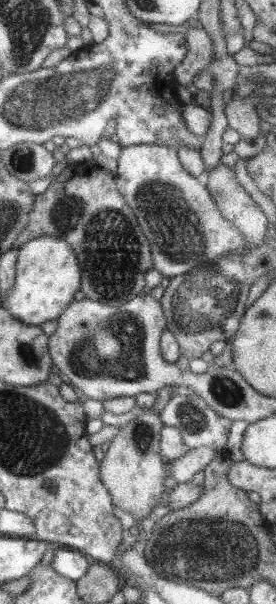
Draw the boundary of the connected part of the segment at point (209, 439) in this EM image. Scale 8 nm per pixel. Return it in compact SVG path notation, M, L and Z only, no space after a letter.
M173 394L163 406L159 417L163 426L179 430L179 435L189 450L194 447L213 446L216 453L225 454L224 445L232 421L221 417L216 411L207 407L207 404L199 396Z

